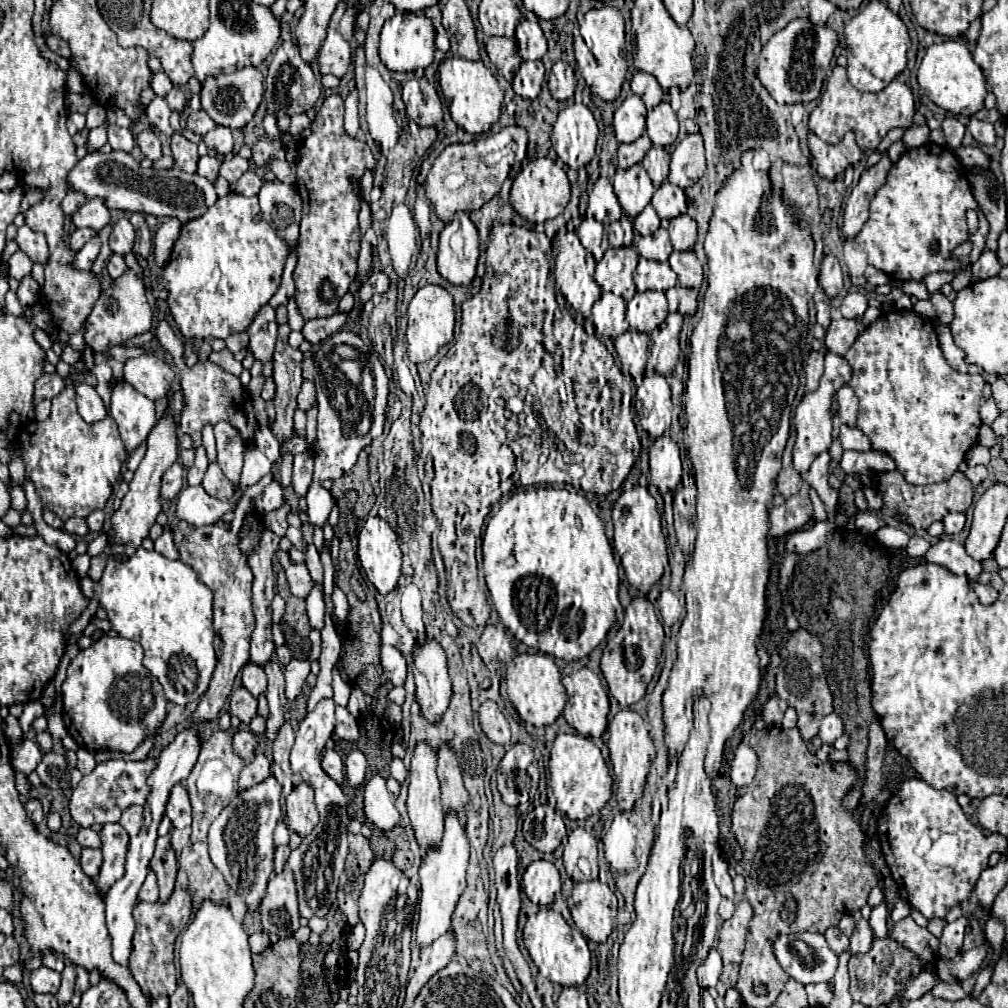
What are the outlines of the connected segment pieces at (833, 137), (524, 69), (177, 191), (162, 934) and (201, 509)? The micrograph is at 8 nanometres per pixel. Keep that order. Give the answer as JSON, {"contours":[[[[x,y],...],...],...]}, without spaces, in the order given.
{"contours":[[[[836,66],[828,78],[826,90],[820,96],[820,104],[810,114],[810,130],[822,138],[824,142],[840,142],[846,132],[854,132],[858,148],[864,152],[872,152],[878,148],[880,140],[892,130],[892,128],[910,128],[914,122],[914,96],[912,90],[904,82],[890,82],[882,92],[870,94],[856,90],[846,74],[846,68]]],[[[522,62],[518,74],[512,80],[512,88],[518,96],[534,100],[540,94],[544,82],[544,66],[542,62]]],[[[88,152],[68,174],[68,190],[82,192],[88,200],[102,198],[110,210],[142,212],[154,216],[172,216],[180,222],[202,216],[214,202],[214,184],[198,174],[186,174],[178,166],[170,170],[142,168],[128,152]]],[[[174,892],[166,904],[154,902],[146,904],[140,902],[134,908],[134,920],[136,920],[136,932],[132,940],[132,956],[130,956],[130,972],[136,978],[136,982],[142,986],[144,992],[152,996],[170,996],[176,990],[176,968],[174,968],[174,942],[180,930],[188,926],[188,918],[192,912],[190,894]]],[[[188,486],[178,496],[178,518],[190,522],[192,526],[216,524],[224,512],[232,510],[228,502],[216,500],[206,494],[202,486]]]]}

